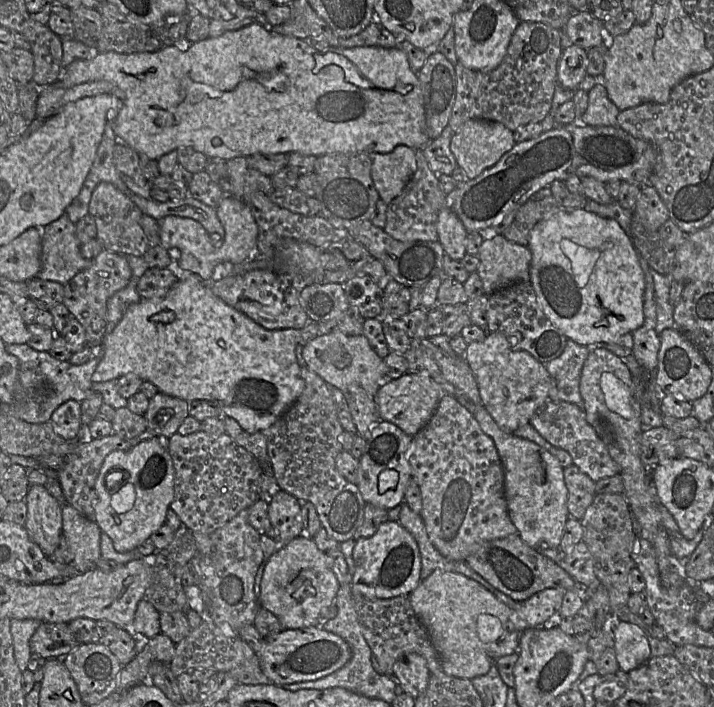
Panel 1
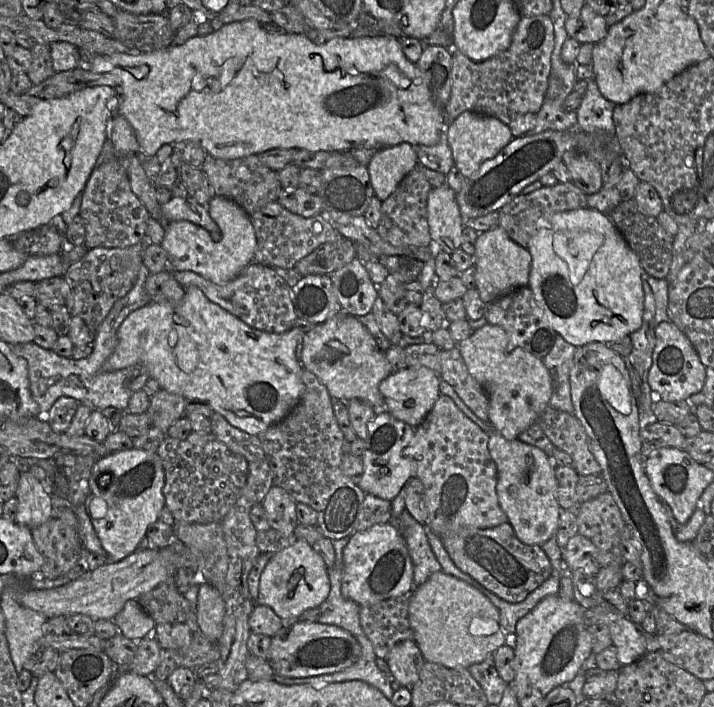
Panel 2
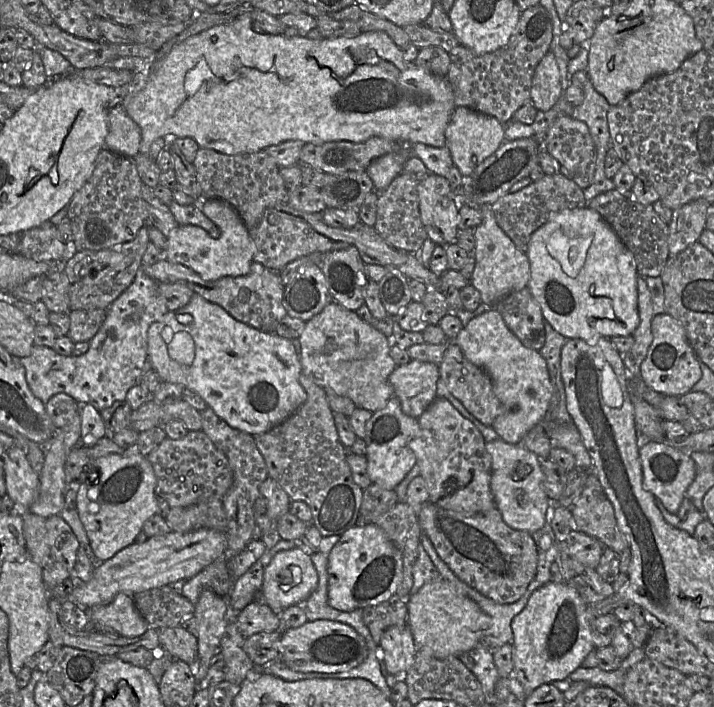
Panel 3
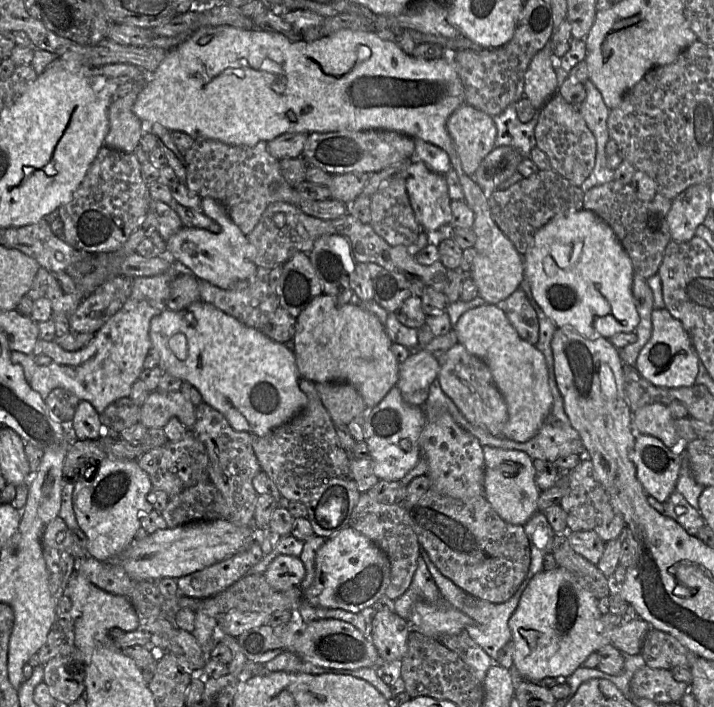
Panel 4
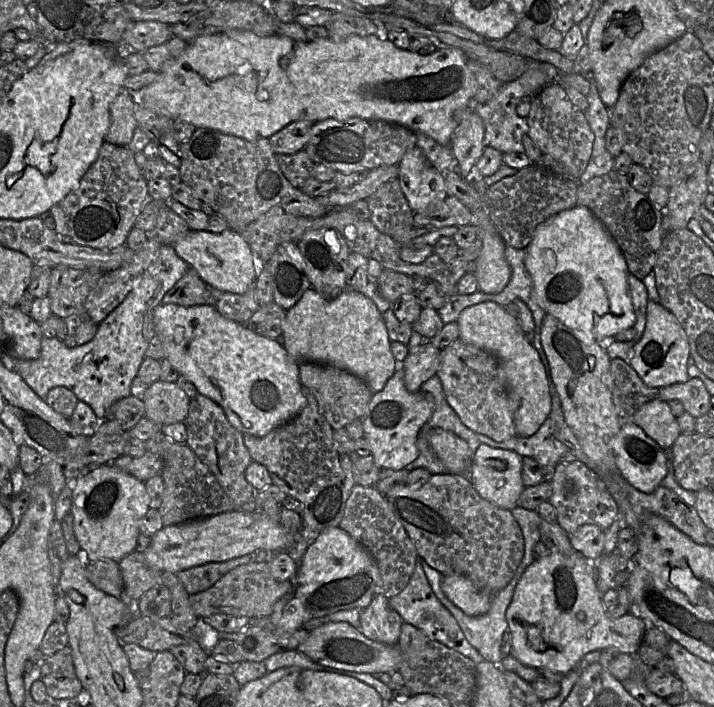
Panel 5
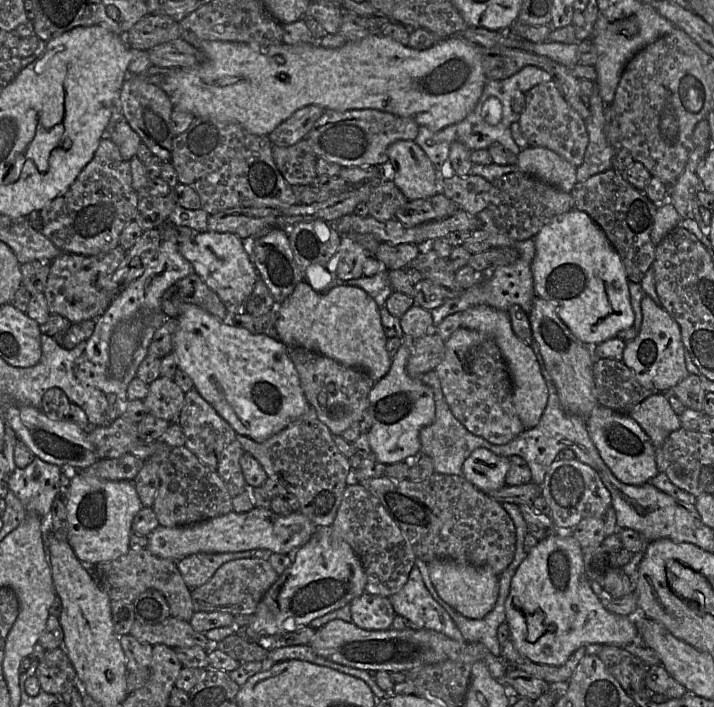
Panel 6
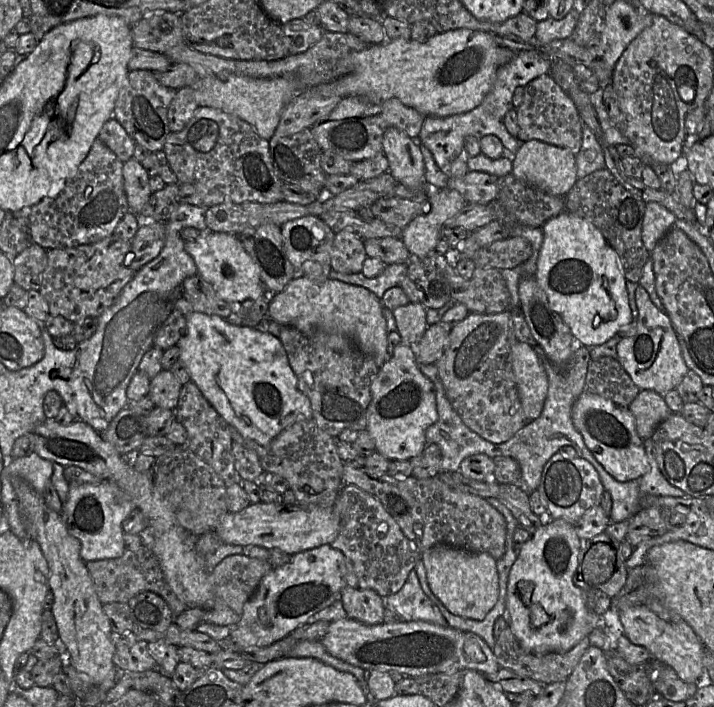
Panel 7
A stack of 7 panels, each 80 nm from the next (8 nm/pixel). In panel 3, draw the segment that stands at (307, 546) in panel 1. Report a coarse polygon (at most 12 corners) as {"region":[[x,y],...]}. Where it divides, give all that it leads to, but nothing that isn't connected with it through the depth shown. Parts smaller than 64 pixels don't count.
{"region":[[279,551],[266,567],[262,598],[276,614],[318,587],[311,555]]}

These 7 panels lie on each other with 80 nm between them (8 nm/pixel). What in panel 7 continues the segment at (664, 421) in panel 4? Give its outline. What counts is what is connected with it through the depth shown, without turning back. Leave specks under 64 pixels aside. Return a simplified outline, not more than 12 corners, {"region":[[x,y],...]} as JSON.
{"region":[[641,390],[628,409],[650,440],[673,413],[664,396]]}

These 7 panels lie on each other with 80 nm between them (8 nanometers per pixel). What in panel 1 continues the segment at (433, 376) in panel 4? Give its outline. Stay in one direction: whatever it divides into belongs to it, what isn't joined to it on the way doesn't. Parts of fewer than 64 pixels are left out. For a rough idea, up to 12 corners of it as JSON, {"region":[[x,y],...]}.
{"region":[[428,374],[382,381],[380,420],[413,437],[428,423],[443,387]]}

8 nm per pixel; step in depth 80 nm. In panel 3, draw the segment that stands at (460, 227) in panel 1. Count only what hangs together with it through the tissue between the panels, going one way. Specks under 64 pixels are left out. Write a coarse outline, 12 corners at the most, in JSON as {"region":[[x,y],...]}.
{"region":[[447,179],[419,180],[421,221],[444,248],[457,243],[460,200]]}

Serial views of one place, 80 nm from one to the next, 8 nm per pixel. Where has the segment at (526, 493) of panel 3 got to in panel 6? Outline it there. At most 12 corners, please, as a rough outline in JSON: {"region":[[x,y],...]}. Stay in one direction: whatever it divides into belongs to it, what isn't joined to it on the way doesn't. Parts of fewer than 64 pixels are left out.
{"region":[[477,448],[463,476],[487,493],[504,486],[508,457]]}

